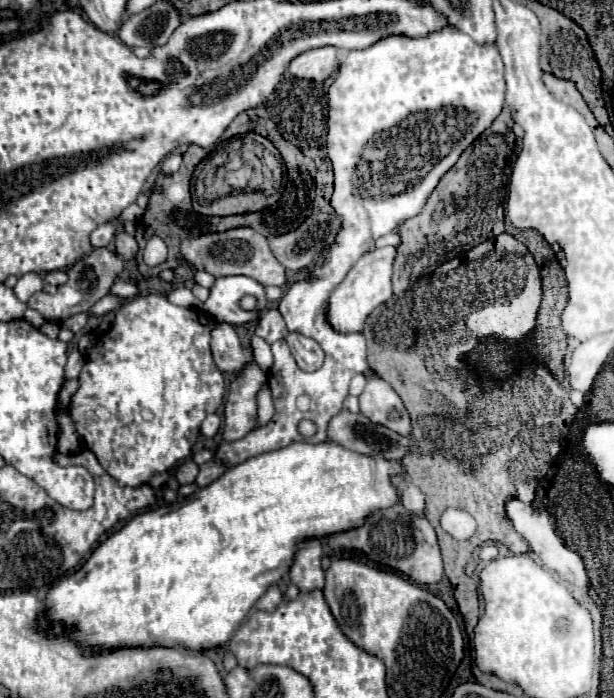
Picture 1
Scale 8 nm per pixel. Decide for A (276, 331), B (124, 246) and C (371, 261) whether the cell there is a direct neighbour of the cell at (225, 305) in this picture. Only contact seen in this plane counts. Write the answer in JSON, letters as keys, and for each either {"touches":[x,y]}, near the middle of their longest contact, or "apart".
{"A":{"touches":[261,312]},"B":"apart","C":"apart"}

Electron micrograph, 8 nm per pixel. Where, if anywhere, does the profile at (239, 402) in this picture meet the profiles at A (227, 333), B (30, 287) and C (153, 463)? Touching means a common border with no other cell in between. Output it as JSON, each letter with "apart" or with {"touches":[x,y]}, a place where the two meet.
{"A":{"touches":[242,370]},"B":"apart","C":{"touches":[225,395]}}

